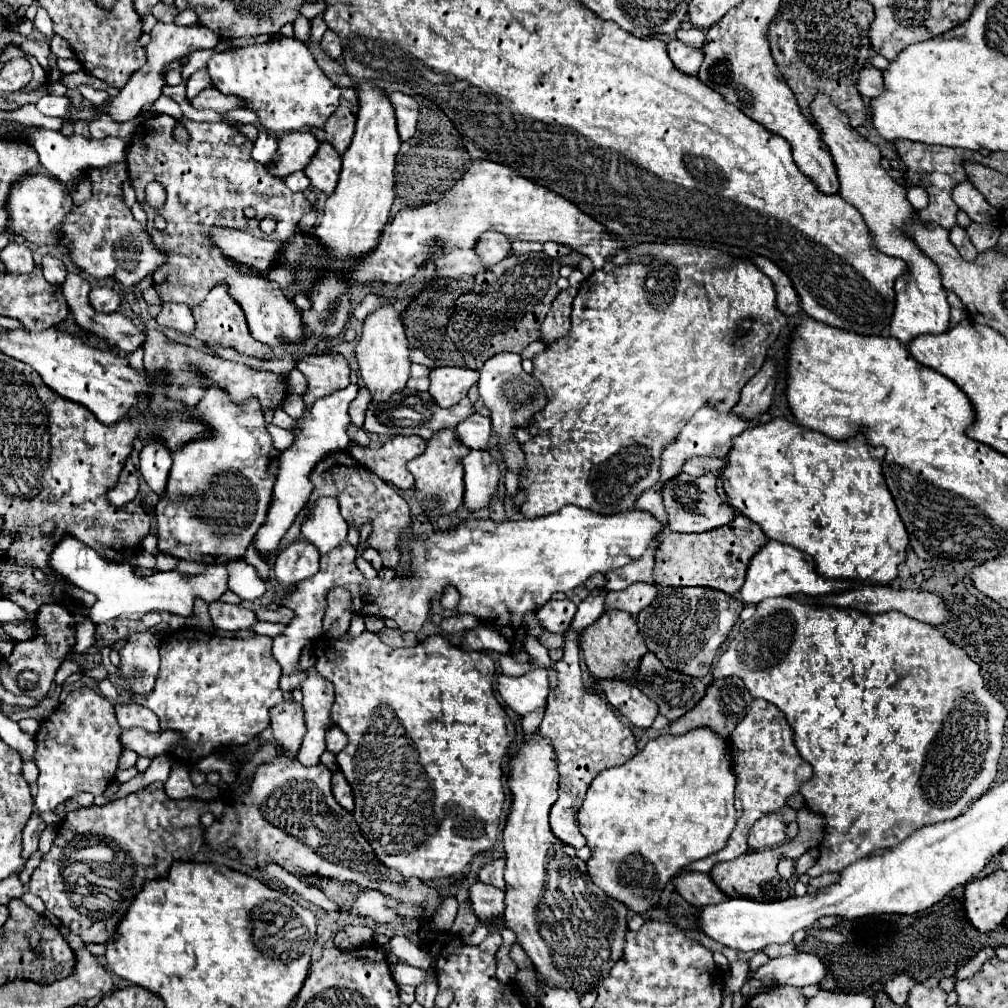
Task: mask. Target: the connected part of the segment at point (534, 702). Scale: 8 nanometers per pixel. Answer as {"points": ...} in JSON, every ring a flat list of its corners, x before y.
{"points":[[532,669,520,677,500,675,496,689,502,695,502,699,508,703,508,707,512,707,518,715,526,715,546,703,550,689,548,671]]}

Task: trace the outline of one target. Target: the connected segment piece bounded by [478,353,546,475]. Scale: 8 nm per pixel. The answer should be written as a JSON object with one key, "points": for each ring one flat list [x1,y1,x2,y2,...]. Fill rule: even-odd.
{"points":[[498,353,492,359,488,359,480,373,480,381,478,381,478,391,482,401,486,403,486,407,492,411,490,419,492,419,492,429,498,433,500,437,500,451,504,455,504,465,506,469,512,469,516,475,520,475,520,467,524,465,524,455,520,453,520,443,512,437,514,431,518,427,526,427,528,423,532,423,532,415,536,411,540,411,540,407,544,407,546,399,544,399,544,387,540,387,540,383,536,383,536,379,532,379,530,373,524,373,522,365,520,365,520,355,516,353]]}

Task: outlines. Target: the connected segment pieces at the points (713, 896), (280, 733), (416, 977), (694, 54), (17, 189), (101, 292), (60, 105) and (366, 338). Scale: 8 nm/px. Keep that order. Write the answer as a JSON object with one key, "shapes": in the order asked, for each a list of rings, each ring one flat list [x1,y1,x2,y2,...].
{"shapes":[[[682,873,674,879,674,883,678,893,698,909,728,901,728,897,718,889,708,873]],[[284,699,282,703,276,703,270,709,270,727,278,747,284,749,288,757,296,759,296,751,306,731,302,703,294,699]],[[402,961,394,963,392,967,392,977,398,985,412,985,412,987,418,987,424,979,426,979,426,971,422,969,416,969,416,967,410,967]],[[678,39,668,43,668,55,670,55,672,63,680,71,686,71,688,75,696,75,702,65,702,59,704,59,704,51,700,47,690,47]],[[40,173,24,175,22,179,12,183,6,199,8,233,18,233,34,245,60,247,60,219,64,219,64,215,68,215,70,209,72,197,66,183]],[[94,287,90,291,90,303,100,313,114,313,114,311,118,311,120,297,110,287]],[[46,95,38,101,38,109,42,113,50,113,50,115,66,115,70,107,70,97,54,97,54,95]],[[382,305,376,311,372,311,362,323,362,337,356,345,356,361,360,367,360,377,364,379,366,387,372,393,372,403,382,403,384,399,390,399,392,393,406,387,406,381,410,377,408,355,410,347,400,313,394,311,392,305]]]}

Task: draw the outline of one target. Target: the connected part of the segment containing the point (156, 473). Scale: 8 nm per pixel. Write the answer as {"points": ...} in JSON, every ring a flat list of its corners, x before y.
{"points":[[152,441,142,449,140,473,156,495,162,495,166,491,170,467,172,467,172,453,162,443]]}

